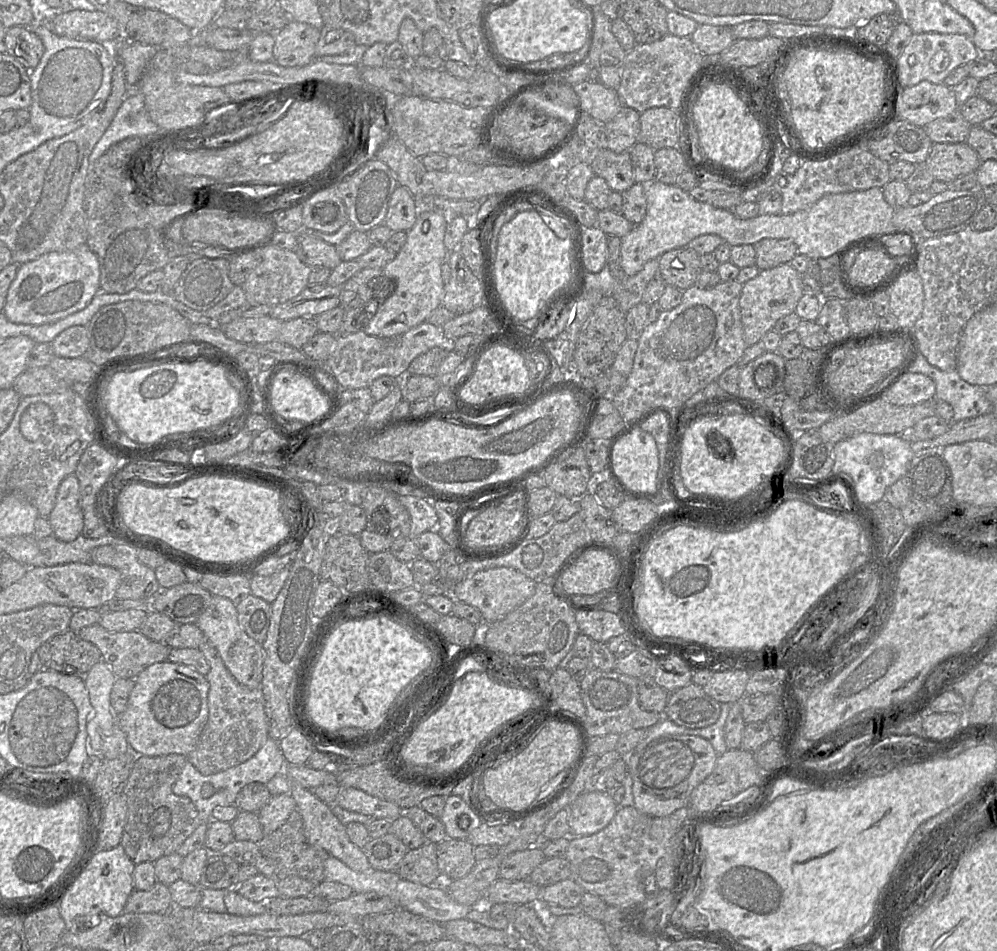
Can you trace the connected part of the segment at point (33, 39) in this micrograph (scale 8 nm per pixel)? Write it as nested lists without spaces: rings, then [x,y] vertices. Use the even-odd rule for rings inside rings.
[[[25,26],[8,28],[5,33],[6,53],[28,70],[39,64],[45,47],[40,37]]]

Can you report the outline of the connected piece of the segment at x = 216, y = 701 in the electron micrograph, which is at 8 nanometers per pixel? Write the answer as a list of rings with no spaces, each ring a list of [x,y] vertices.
[[[205,635],[198,649],[210,666],[206,675],[209,682],[209,715],[195,748],[186,758],[202,774],[210,775],[239,765],[256,754],[268,739],[269,720],[261,688],[249,688],[240,684]]]

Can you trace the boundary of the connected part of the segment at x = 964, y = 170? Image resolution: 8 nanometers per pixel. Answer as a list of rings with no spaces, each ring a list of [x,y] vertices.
[[[966,142],[933,143],[924,165],[934,180],[949,183],[975,172],[981,162],[977,152]]]

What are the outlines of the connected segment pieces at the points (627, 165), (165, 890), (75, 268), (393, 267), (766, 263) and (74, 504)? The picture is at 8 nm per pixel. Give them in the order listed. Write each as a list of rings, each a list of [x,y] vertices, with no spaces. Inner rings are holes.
[[[608,148],[590,151],[589,165],[594,175],[604,178],[612,191],[625,192],[636,183],[629,152],[614,153]]]
[[[157,882],[148,891],[134,889],[123,913],[168,912],[173,907],[169,886]]]
[[[84,243],[73,250],[49,252],[19,265],[8,289],[3,313],[16,324],[53,323],[84,309],[99,292],[99,260]]]
[[[420,210],[414,226],[407,232],[407,239],[396,257],[382,269],[382,276],[374,282],[374,297],[366,304],[368,324],[363,331],[375,337],[393,337],[422,324],[428,316],[442,304],[444,283],[441,265],[448,255],[444,245],[444,235],[447,227],[446,217],[442,211]]]
[[[764,238],[753,246],[756,252],[755,265],[759,270],[789,263],[798,253],[796,244],[787,238]]]
[[[71,474],[61,482],[48,520],[53,536],[60,541],[71,542],[82,533],[84,516],[80,506],[80,484],[76,475]]]

